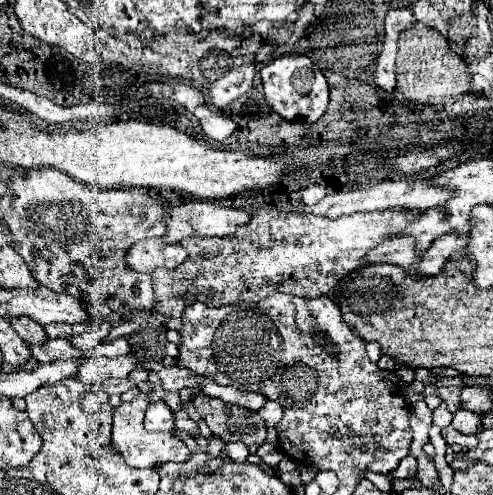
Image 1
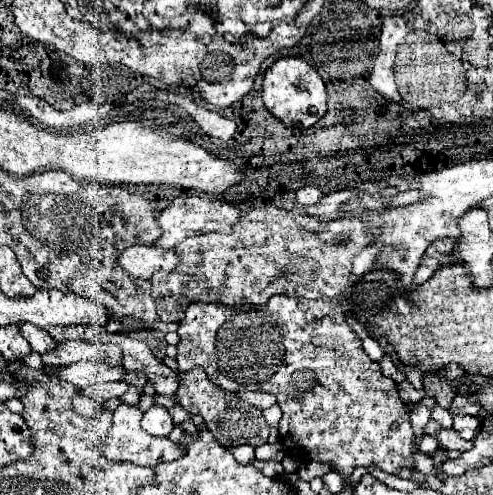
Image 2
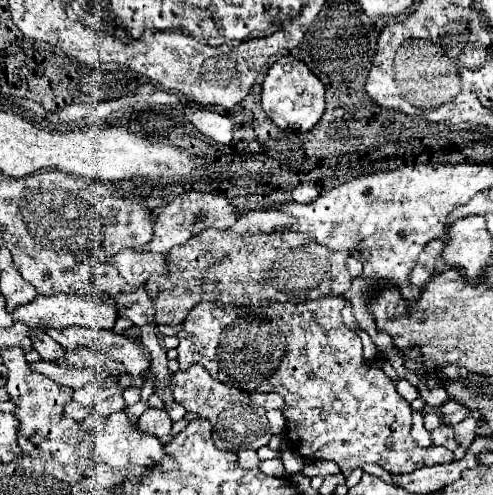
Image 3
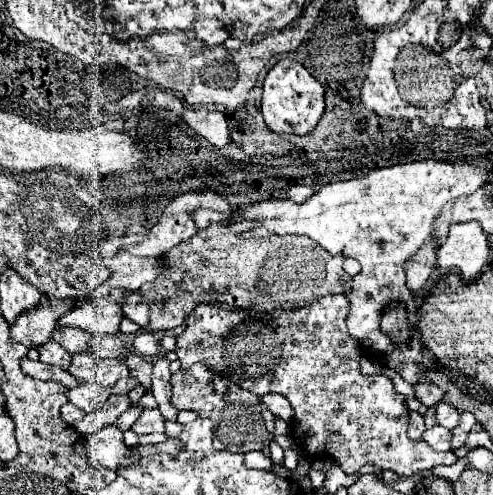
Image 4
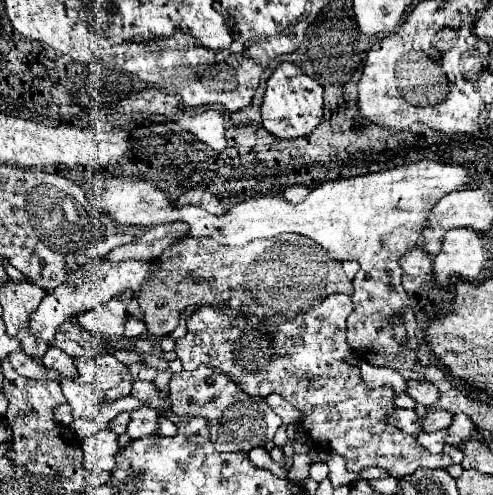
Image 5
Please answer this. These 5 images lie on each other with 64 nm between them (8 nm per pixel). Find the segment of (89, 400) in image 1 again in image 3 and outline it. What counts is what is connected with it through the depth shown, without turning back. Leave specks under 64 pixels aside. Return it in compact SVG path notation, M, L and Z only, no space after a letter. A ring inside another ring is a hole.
M70 400L70 402L66 404L66 414L68 414L70 418L74 418L74 420L84 420L84 418L90 414L90 410L84 408L84 406L80 406L80 404L76 404L76 400Z

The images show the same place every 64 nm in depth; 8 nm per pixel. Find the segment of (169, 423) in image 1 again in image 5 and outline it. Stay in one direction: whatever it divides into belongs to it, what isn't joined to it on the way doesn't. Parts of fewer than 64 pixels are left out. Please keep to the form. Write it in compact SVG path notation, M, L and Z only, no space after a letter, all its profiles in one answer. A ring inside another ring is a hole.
M144 406L144 408L138 408L132 412L132 418L130 418L130 424L128 424L128 434L136 440L136 438L142 438L142 436L152 436L152 434L158 434L158 420L160 420L160 414L156 408L150 408L150 406Z

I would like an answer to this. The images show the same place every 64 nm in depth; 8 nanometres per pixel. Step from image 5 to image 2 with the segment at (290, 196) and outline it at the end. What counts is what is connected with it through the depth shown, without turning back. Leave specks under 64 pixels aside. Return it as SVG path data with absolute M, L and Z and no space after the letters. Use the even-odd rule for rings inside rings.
M304 186L304 188L300 188L300 190L296 192L296 200L298 200L298 204L302 204L302 206L310 206L310 204L318 204L322 194L324 194L324 192L322 192L318 186Z

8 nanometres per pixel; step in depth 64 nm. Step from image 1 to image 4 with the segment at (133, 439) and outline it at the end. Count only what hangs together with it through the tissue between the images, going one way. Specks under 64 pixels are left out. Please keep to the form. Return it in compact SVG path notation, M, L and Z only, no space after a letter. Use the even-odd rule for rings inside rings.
M108 424L86 440L88 460L92 466L104 466L110 470L120 470L136 464L138 456L130 446L124 444L124 432L116 424Z

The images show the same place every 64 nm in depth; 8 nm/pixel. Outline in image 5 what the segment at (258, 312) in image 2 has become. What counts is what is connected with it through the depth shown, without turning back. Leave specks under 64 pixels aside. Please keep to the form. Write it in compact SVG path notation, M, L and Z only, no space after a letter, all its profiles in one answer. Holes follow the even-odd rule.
M326 296L318 306L286 318L282 314L274 316L244 316L232 312L230 308L220 306L200 306L188 318L186 336L176 340L176 354L182 362L184 370L192 370L200 364L214 368L220 374L226 374L232 382L236 382L250 396L268 396L280 394L284 400L294 404L304 416L304 432L318 446L326 446L326 450L336 452L346 458L348 472L360 472L370 466L386 468L394 478L410 476L418 468L446 468L452 464L452 458L442 454L432 454L424 446L416 442L416 438L404 434L396 426L388 422L388 416L396 410L394 398L396 392L392 386L370 388L364 384L360 376L360 368L356 364L348 364L346 356L352 354L352 348L346 344L346 318L352 312L350 296Z

